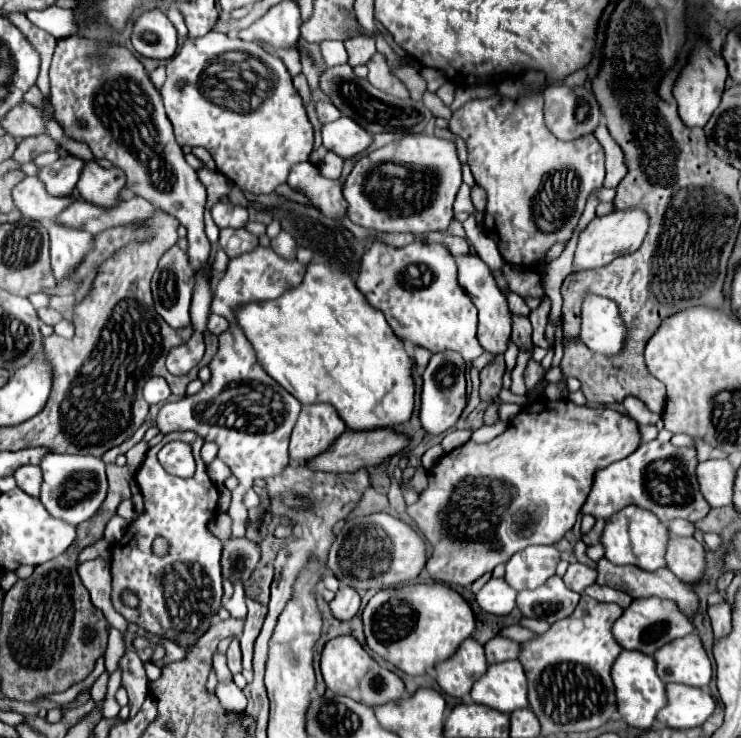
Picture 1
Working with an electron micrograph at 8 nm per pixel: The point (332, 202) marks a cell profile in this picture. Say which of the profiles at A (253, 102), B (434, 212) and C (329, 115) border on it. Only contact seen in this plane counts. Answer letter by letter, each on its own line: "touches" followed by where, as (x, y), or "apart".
A: touches (291, 169)
B: touches (345, 199)
C: apart

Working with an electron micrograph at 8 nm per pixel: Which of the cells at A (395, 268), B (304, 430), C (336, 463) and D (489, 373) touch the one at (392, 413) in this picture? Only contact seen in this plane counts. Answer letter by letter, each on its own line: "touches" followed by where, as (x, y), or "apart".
A: touches (378, 310)
B: touches (333, 408)
C: touches (369, 430)
D: apart

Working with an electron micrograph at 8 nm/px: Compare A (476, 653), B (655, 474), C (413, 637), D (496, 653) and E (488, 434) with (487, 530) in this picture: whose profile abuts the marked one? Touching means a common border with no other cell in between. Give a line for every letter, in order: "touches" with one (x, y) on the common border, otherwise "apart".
A: apart
B: touches (603, 468)
C: touches (443, 582)
D: apart
E: touches (490, 440)

